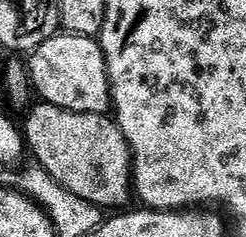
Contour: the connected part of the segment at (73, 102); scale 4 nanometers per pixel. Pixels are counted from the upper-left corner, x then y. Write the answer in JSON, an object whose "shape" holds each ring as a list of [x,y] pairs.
{"shape":[[[56,34],[41,42],[41,46],[30,53],[28,60],[31,61],[26,61],[25,71],[29,84],[42,103],[52,104],[66,112],[107,114],[112,111],[111,79],[107,73],[107,59],[103,57],[103,47],[98,39]]]}

